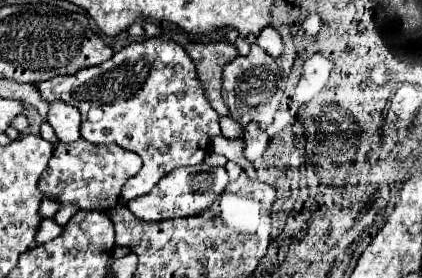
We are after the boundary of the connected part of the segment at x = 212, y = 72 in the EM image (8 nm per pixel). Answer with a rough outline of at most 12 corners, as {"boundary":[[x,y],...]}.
{"boundary":[[226,39],[192,41],[184,49],[208,103],[220,115],[222,67],[238,55]]}

